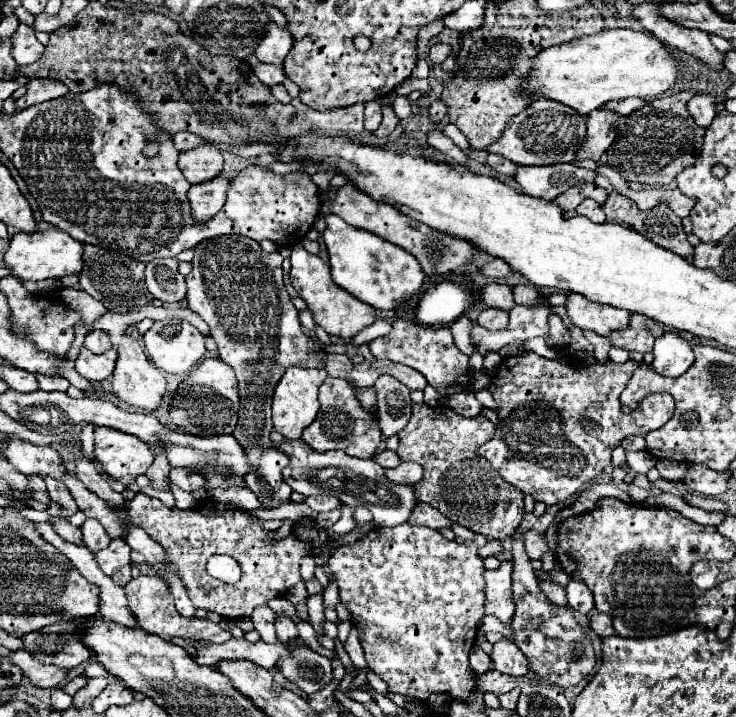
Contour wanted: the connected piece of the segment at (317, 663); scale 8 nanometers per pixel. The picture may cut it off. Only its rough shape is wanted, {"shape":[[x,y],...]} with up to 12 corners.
{"shape":[[296,649],[276,665],[308,695],[334,681],[330,659]]}

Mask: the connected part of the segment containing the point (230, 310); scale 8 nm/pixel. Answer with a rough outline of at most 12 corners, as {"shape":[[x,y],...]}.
{"shape":[[246,237],[202,241],[188,309],[240,385],[246,487],[290,499],[270,431],[288,367],[322,367],[282,281]]}

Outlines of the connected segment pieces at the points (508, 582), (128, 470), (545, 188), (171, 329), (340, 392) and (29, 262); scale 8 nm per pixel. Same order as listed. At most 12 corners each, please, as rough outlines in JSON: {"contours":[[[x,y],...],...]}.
{"contours":[[[512,561],[484,571],[486,615],[512,623]],[[96,427],[94,455],[126,487],[144,475],[152,447],[110,427]],[[570,163],[520,167],[514,181],[552,201],[596,173]],[[182,319],[156,321],[144,347],[158,369],[186,375],[206,353]],[[326,377],[302,431],[314,451],[372,459],[382,431],[346,379]],[[60,229],[16,233],[4,265],[18,281],[80,273],[82,243]]]}

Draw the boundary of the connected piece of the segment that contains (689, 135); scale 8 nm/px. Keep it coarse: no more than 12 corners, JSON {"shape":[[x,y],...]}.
{"shape":[[664,95],[628,117],[606,163],[668,185],[700,157],[706,129]]}

